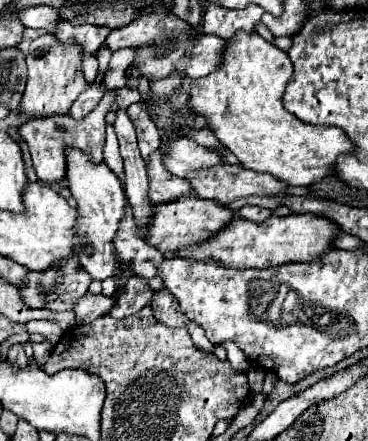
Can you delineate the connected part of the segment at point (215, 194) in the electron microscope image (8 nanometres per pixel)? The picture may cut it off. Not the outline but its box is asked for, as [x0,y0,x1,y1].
[186,161,286,207]

